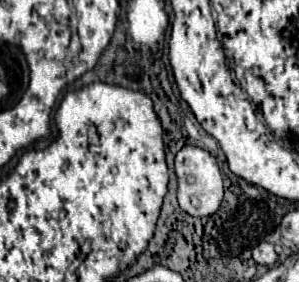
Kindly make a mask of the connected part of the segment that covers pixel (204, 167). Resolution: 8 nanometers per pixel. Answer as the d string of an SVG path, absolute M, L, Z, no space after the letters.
M183 146L175 156L175 174L179 180L177 200L179 206L191 216L211 216L223 202L223 176L217 160L199 146Z

